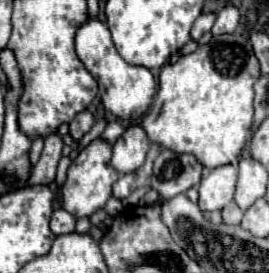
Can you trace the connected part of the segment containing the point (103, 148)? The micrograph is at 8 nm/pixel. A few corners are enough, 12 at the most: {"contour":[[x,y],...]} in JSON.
{"contour":[[102,137],[78,153],[62,207],[90,217],[112,197],[118,171]]}

